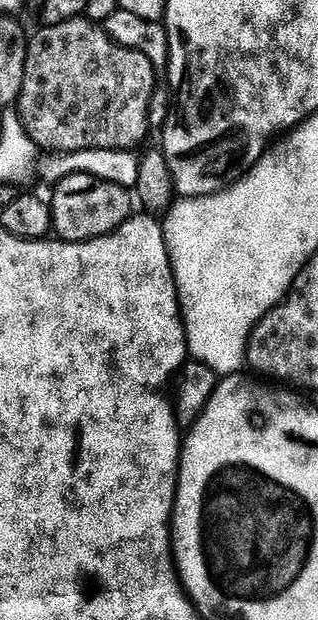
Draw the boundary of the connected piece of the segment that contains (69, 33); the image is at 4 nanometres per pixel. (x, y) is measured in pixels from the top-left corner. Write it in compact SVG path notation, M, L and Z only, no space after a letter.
M85 17L64 24L42 26L26 47L26 71L20 99L24 133L39 151L55 150L60 156L88 149L133 151L150 130L150 101L154 98L156 67L148 56L124 48L106 35L101 25L93 26Z

